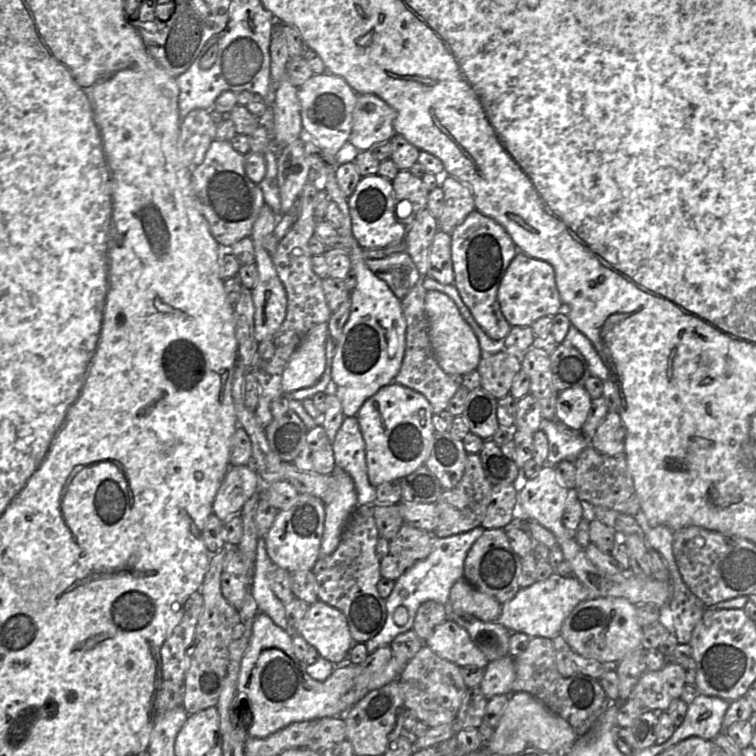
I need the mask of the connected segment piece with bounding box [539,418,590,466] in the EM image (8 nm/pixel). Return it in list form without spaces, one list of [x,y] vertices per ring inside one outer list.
[[[541,420],[542,430],[548,440],[548,456],[546,465],[555,466],[563,460],[573,462],[588,446],[590,440],[580,431],[574,431],[557,420]]]

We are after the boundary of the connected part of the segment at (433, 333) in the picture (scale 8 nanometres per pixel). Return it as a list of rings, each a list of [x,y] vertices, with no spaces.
[[[429,290],[425,296],[425,311],[430,343],[442,370],[451,375],[465,375],[476,370],[482,355],[479,342],[453,300],[444,293]]]

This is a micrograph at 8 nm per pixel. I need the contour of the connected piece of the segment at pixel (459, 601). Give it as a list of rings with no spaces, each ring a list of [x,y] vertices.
[[[464,578],[452,586],[447,604],[454,612],[471,614],[484,622],[496,622],[502,609],[496,599],[480,592]]]

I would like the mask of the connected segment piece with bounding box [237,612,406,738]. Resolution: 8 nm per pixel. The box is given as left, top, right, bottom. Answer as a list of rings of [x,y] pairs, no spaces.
[[[258,612],[253,620],[248,647],[240,662],[237,681],[237,694],[247,700],[251,712],[251,723],[247,727],[248,737],[266,738],[292,723],[320,720],[325,717],[343,717],[370,691],[396,681],[406,664],[401,664],[392,656],[387,665],[377,672],[366,672],[360,664],[350,664],[346,660],[334,665],[337,667],[334,667],[334,671],[326,680],[312,679],[305,671],[307,665],[295,656],[291,636],[274,624],[268,615]]]

